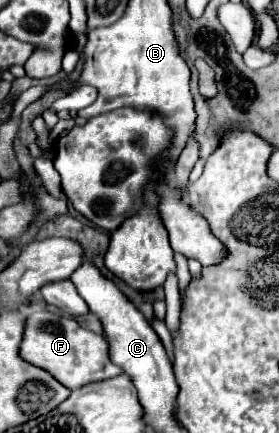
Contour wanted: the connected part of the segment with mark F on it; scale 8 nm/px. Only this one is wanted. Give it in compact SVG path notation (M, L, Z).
M46 309L32 311L24 321L24 339L20 345L20 357L30 365L48 371L68 389L78 389L82 385L104 381L120 375L120 369L108 361L108 343L102 335L84 329L74 319L68 319Z

